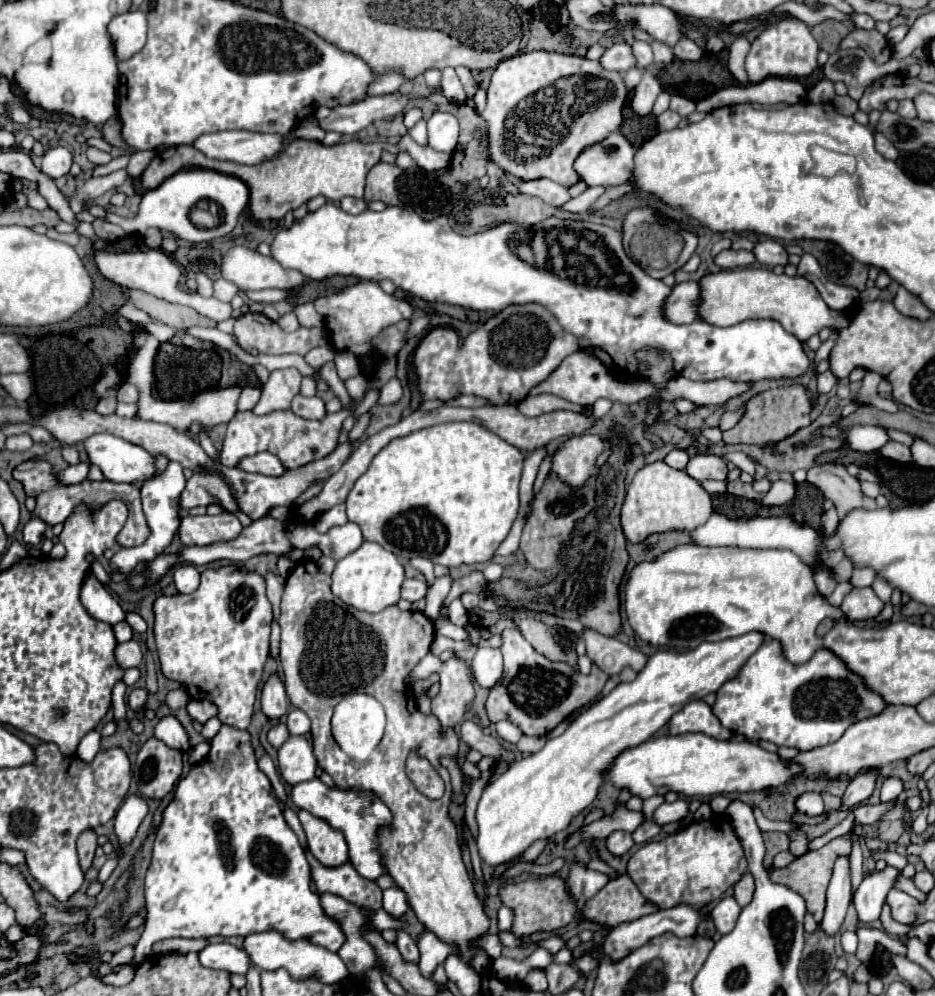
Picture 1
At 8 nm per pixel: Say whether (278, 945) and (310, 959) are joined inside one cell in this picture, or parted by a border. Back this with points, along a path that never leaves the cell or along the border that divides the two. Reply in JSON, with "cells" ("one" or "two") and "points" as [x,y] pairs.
{"cells":"one","points":[[294,950]]}

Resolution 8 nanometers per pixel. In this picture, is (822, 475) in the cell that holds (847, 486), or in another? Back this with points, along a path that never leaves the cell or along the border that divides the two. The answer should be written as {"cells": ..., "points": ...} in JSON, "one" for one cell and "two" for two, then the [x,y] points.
{"cells":"one","points":[[846,487]]}

